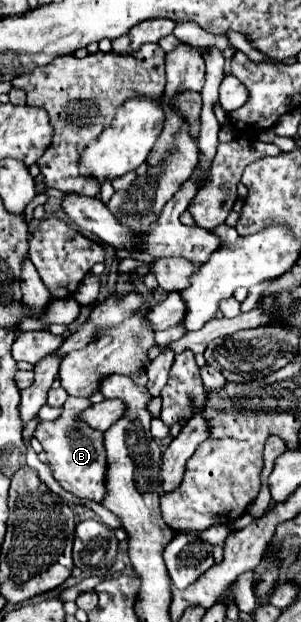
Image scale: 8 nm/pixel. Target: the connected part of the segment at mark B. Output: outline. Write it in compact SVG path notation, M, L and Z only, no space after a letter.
M67 398L63 404L63 414L55 422L43 422L35 430L35 438L41 442L43 450L47 452L49 462L53 464L53 476L55 480L71 494L79 498L91 498L95 502L101 502L105 496L103 488L103 436L101 432L95 432L87 428L85 424L79 424L77 416L83 408L91 406L87 398Z

